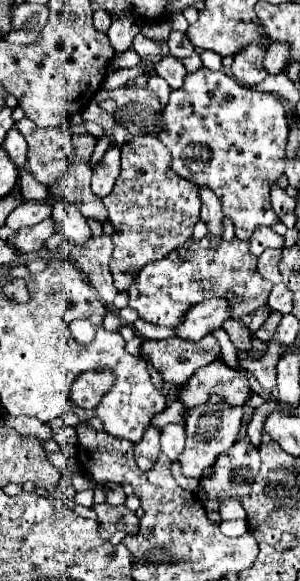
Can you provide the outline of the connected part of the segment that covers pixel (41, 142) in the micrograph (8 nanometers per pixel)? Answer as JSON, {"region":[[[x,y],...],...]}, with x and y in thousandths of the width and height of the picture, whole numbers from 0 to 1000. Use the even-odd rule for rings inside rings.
{"region":[[[107,207],[53,210],[53,220],[93,244],[100,299],[147,320],[180,317],[247,269],[240,227],[220,220],[127,220]]]}

